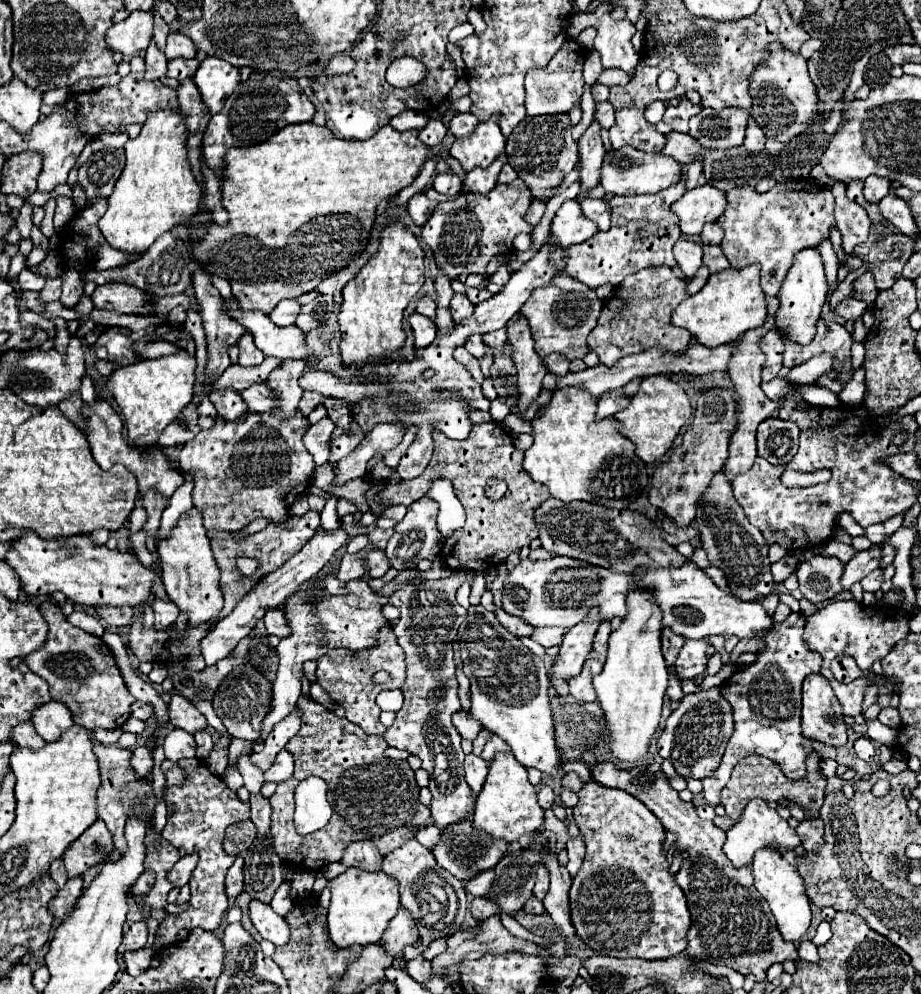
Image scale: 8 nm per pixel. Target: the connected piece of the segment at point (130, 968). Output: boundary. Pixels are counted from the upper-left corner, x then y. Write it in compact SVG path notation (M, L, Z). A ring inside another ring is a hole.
M146 945L142 949L136 949L136 951L124 953L126 973L130 973L130 975L142 975L148 969L148 965L150 965L152 955L154 955L154 951L152 951L150 945Z

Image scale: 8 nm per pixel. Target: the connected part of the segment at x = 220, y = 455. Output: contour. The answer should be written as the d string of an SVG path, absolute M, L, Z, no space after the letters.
M286 359L286 361L282 361L282 363L270 373L270 377L268 377L270 389L274 389L274 391L280 395L280 399L278 399L278 409L276 409L274 413L270 413L270 415L268 415L268 413L264 413L264 415L262 415L262 413L250 413L250 415L246 415L246 417L240 417L238 421L218 419L214 427L210 427L210 429L206 429L206 431L200 431L194 441L188 441L188 443L182 447L180 457L178 457L178 463L180 463L180 469L182 469L184 473L190 473L192 479L194 479L192 501L194 501L194 507L202 513L202 519L204 519L204 527L206 527L206 529L238 531L238 529L246 527L250 521L254 521L254 519L258 519L258 517L266 517L266 519L270 519L270 521L274 521L274 523L284 523L284 521L290 517L288 511L290 511L290 505L294 503L294 499L296 499L300 493L304 493L306 487L310 485L310 475L312 475L312 471L314 471L314 461L312 461L312 455L306 451L306 447L304 447L304 443L302 443L302 435L304 435L304 431L310 427L310 423L302 417L302 413L300 413L300 409L298 409L298 401L300 401L300 397L302 397L302 393L304 393L304 391L300 389L300 385L298 385L298 377L304 373L304 367L306 367L306 361L302 361L302 359Z

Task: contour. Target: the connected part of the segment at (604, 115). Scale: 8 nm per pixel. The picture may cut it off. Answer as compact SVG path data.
M604 101L604 103L598 103L598 105L596 105L594 119L598 119L602 127L610 129L610 127L614 125L614 107L612 107L608 101Z

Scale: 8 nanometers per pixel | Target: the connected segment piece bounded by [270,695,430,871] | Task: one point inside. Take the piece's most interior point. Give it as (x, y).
(376, 798)

